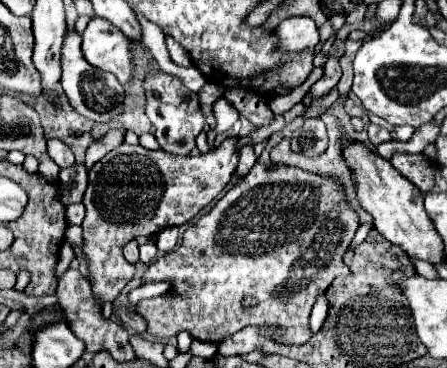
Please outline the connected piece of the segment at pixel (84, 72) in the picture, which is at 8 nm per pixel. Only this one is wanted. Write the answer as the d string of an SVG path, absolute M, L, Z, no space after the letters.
M76 32L66 34L66 42L62 46L62 88L64 88L70 104L84 118L88 118L92 122L110 122L112 118L116 118L122 112L124 90L114 74L102 72L102 70L90 66L82 58L80 42L82 42L82 38Z

